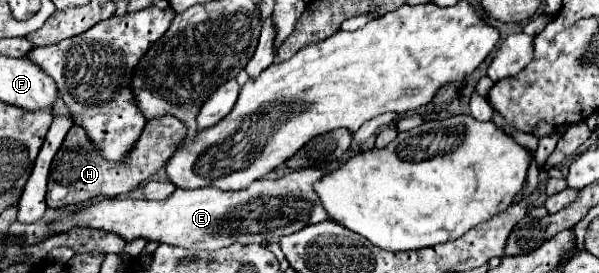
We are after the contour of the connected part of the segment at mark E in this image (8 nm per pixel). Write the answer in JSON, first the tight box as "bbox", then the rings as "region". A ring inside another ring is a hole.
{"bbox":[52,169,326,249],"region":[[[296,169],[280,179],[258,179],[240,191],[216,191],[214,187],[180,191],[164,201],[148,199],[102,199],[74,211],[62,221],[52,221],[54,233],[66,233],[74,227],[90,227],[116,233],[126,243],[146,239],[168,243],[184,249],[222,249],[232,243],[274,243],[284,235],[292,235],[310,223],[326,221],[320,199],[312,191],[312,183],[324,173],[318,169]]]}

